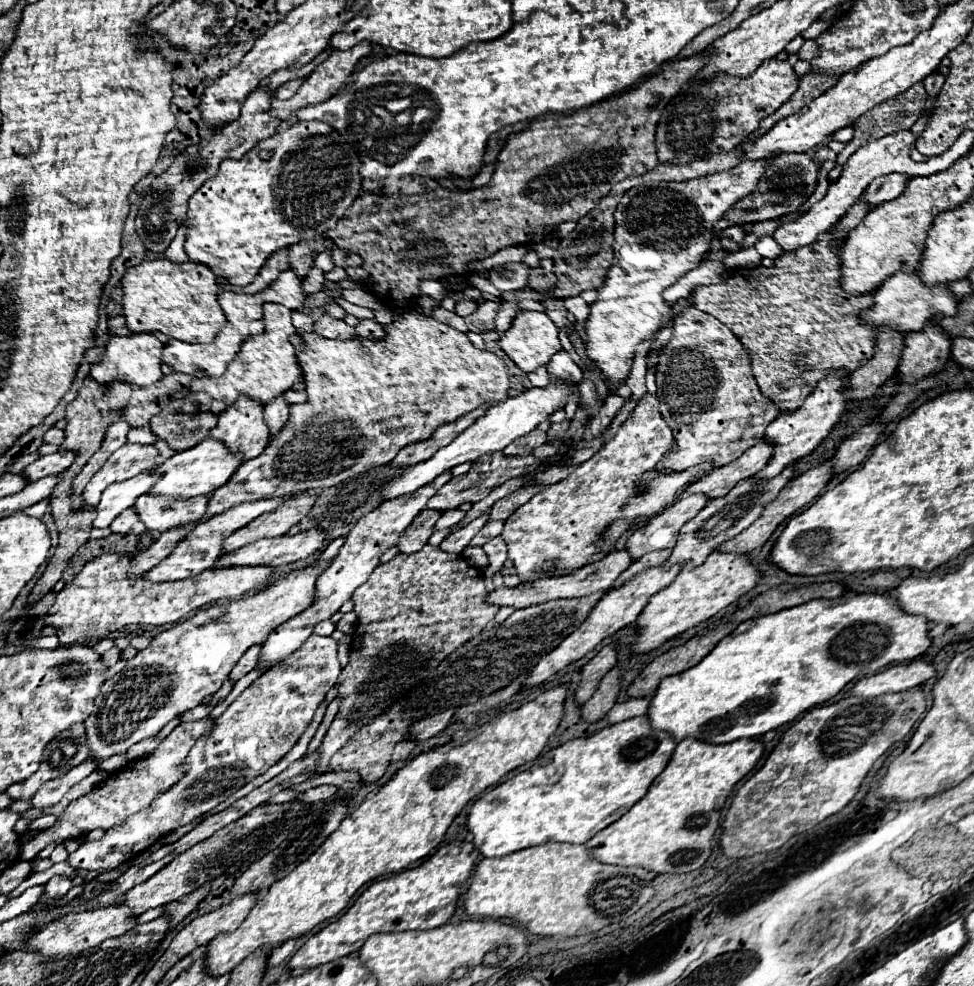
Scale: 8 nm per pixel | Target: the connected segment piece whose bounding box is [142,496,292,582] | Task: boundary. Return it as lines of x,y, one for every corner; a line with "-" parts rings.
280,496
280,498
264,498
264,500
254,500
254,502
242,502
236,504
228,510
224,510
222,514
216,514
204,522
198,522
194,526
194,530
180,542
176,542
176,546
172,548
170,556
166,556
160,564
156,564
154,568
150,568
148,572
142,574
142,580
150,580
150,582
170,582
170,580
184,580
190,578
194,574
200,574
208,568
214,566
214,562
218,560
218,556
222,554
222,540
226,536
230,536
234,530
250,524
252,520
256,520
258,516
262,516
264,512
272,512
276,510
282,502
286,502
292,496

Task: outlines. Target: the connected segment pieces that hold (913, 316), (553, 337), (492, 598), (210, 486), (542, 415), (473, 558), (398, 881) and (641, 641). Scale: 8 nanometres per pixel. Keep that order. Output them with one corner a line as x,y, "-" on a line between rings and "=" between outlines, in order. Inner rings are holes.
904,264
902,270
898,270
886,282
882,282
882,286
878,286
878,290
874,294
874,304
870,308
866,308
862,318
868,318
870,324
874,324
878,328
888,324
894,330
908,332
908,330
920,330
920,326
924,326
930,318
934,318
938,314
954,316
956,306
958,306
956,294
950,290
948,284
926,286
920,278
920,270
=
518,312
510,330
500,334
500,348
514,360
524,372
532,372
538,366
550,362
560,346
558,328
546,312
=
622,550
622,552
610,552
608,556
604,556
602,560
598,562
592,562
592,564
586,564
582,570
578,570
578,574
566,574
566,576
552,576
552,578
540,578
532,584
518,584
516,588
508,588
508,586
500,586
500,588
494,588
488,596
486,596
486,602
490,604
496,604
496,606
514,606
514,608
524,608
524,606
532,606
532,604
542,604
542,602
548,602
548,600
556,600
556,598
582,598
582,596
590,596
594,592
600,592
600,590
608,590
616,578
630,566
632,558
628,554
628,550
=
206,438
198,446
184,450
184,452
176,452
172,458
156,466
154,474
158,476
158,480
152,486
150,494
152,496
172,496
172,498
192,498
200,494
210,494
222,484
226,484
240,464
242,464
242,458
238,458
236,454
230,454
226,446
222,446
222,442
=
550,382
546,388
532,386
532,388
522,390
516,396
510,396
510,398
506,398
506,400
490,406
484,416
480,416
472,426
468,426
448,446
440,448
430,460
424,460
418,466
412,466
410,470
406,470
406,474
402,474
402,478
396,478
394,482
388,482
386,490
382,492
382,500
390,500
394,496
410,494
414,488
420,488
426,482
432,482
438,474
442,474
446,470
452,470
454,466
458,466
462,462
474,462
482,454
504,450
514,438
532,432
540,422
544,422
554,412
558,412
560,408
564,408
566,402
572,398
572,392
574,392
574,384
572,382
=
468,546
468,548
464,548
462,556
464,556
472,566
476,566
476,568
486,568
486,566
488,566
488,556
484,554
482,548
472,548
472,546
=
450,842
440,846
420,866
372,882
346,910
344,916
340,916
336,922
330,922
320,932
312,934
306,944
288,960
286,966
290,970
308,970
354,954
360,950
362,942
376,932
430,930
446,924
456,908
460,888
466,884
466,878
472,874
478,860
482,860
482,856
474,850
470,842
=
714,550
704,564
694,566
690,562
682,564
680,574
676,580
660,590
642,610
638,616
638,628
640,628
640,638
632,646
634,652
650,652
664,644
668,638
700,624
702,620
708,620
714,616
718,610
726,608
734,600
738,600
742,594
752,590
760,582
762,574
760,570
752,564
750,554
726,554
720,550

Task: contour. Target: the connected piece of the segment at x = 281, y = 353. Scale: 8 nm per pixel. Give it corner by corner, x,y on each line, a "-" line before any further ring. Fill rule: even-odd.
264,304
264,324
266,330
260,336
250,336
242,344
236,358
228,364
226,372
218,378
198,378
192,380
188,390
192,394
206,392
214,400
222,400
226,406
234,404
240,394
250,396
254,402
268,404
274,398
278,398
284,390
290,390
294,382
302,378
302,370
298,366
294,346
290,344
290,336
296,332
296,328
290,322
290,310
282,304

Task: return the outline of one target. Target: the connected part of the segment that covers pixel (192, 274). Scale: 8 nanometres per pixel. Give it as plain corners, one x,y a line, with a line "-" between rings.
166,258
142,260
122,278
122,308
130,332
164,332
182,342
212,342
226,316
218,304
218,278
202,262
170,262

